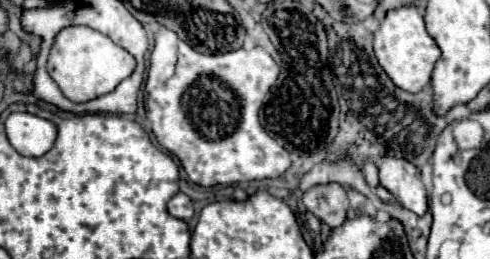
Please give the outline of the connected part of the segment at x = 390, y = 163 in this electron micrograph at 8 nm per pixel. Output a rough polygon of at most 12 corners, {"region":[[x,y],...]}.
{"region":[[401,157],[379,159],[379,183],[409,211],[427,211],[419,169]]}

